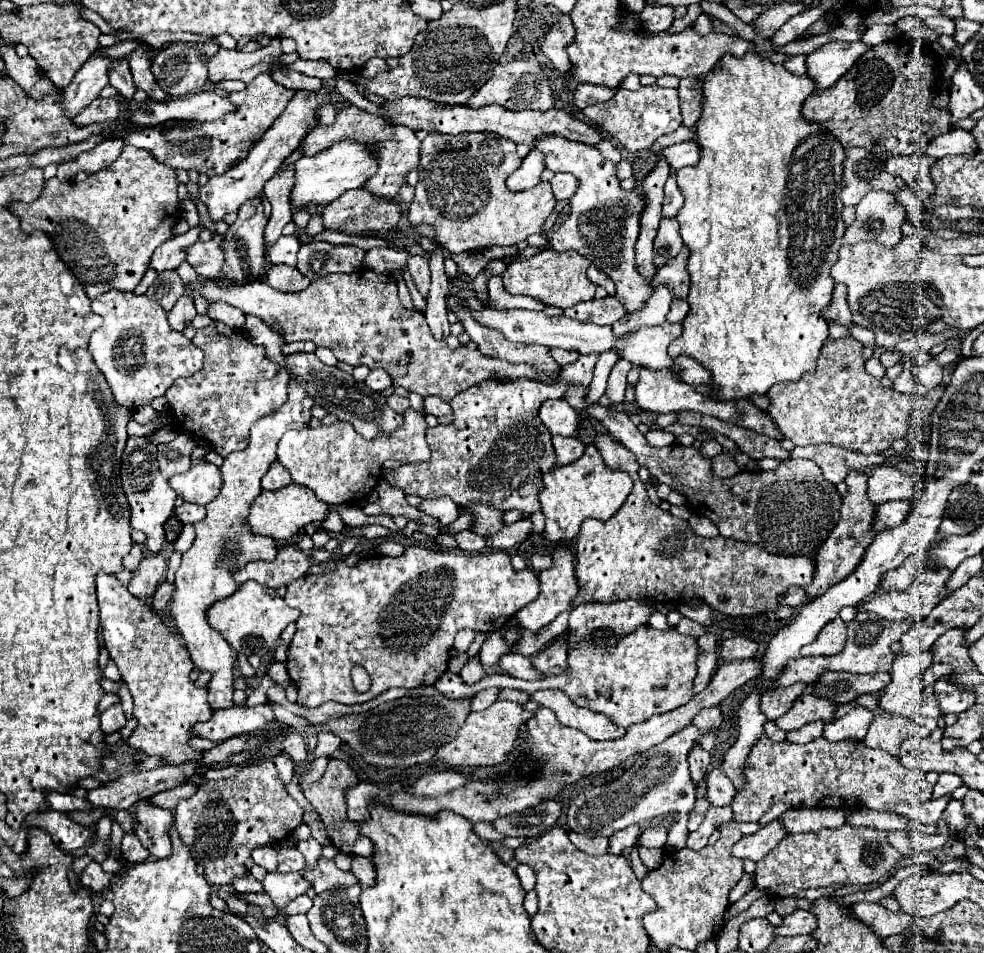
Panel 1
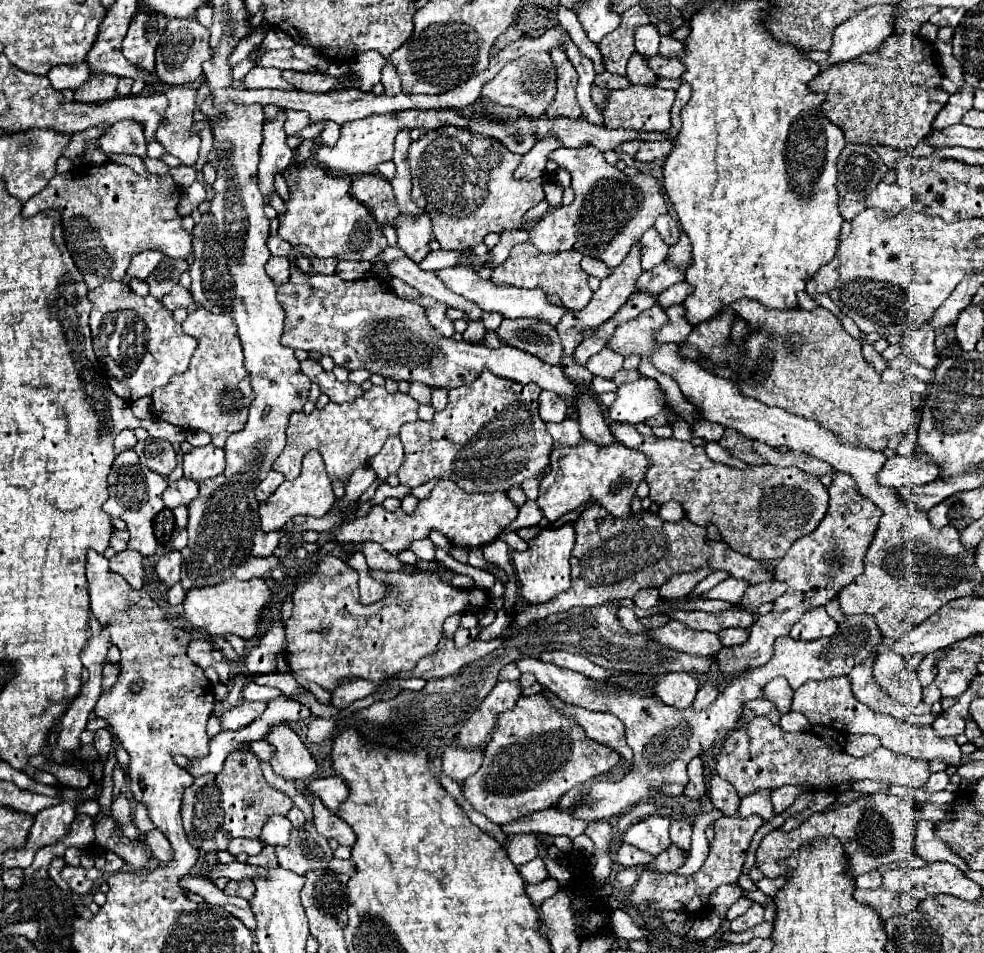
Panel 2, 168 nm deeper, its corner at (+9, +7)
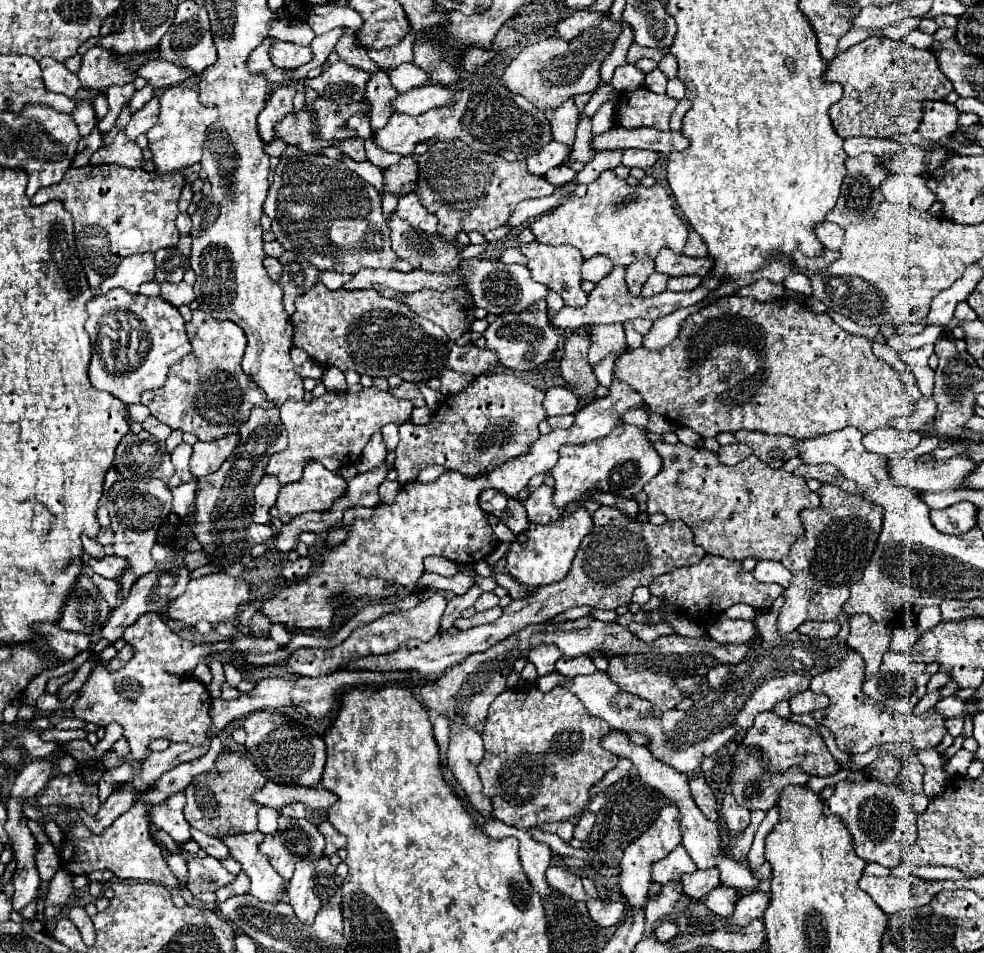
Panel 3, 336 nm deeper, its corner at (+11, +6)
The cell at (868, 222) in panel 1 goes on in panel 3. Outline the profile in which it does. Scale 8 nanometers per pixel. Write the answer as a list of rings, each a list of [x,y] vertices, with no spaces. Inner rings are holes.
[[[893,174],[881,182],[881,192],[885,200],[895,204],[909,204],[919,210],[929,210],[935,202],[935,194],[927,188],[921,176],[911,174]]]

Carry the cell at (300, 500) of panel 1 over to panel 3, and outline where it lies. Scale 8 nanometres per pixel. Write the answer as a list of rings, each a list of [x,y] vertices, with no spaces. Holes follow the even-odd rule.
[[[307,460],[301,480],[281,488],[269,516],[279,518],[285,514],[297,516],[303,512],[325,512],[345,488],[347,482],[341,476],[323,468],[317,460]]]

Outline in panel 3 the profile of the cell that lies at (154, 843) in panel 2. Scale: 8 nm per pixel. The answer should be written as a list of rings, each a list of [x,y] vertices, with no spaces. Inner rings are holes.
[[[167,852],[165,860],[167,860],[167,866],[171,868],[171,872],[173,872],[177,878],[181,878],[181,882],[187,882],[187,862],[185,862],[183,854]]]

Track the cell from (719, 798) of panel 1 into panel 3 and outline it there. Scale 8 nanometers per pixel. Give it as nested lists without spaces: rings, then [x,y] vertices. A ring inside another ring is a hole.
[[[727,792],[727,794],[723,796],[721,816],[723,816],[723,820],[725,820],[725,824],[727,824],[727,828],[729,828],[731,832],[741,832],[741,830],[749,824],[749,820],[751,820],[751,818],[749,818],[749,810],[743,808],[743,806],[739,806],[739,804],[735,802],[735,798],[733,798],[731,792]]]

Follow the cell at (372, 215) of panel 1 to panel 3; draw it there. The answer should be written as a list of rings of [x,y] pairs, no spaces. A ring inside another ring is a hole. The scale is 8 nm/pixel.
[[[413,156],[401,158],[399,164],[383,170],[383,194],[393,192],[397,198],[413,192],[417,178],[417,166]]]

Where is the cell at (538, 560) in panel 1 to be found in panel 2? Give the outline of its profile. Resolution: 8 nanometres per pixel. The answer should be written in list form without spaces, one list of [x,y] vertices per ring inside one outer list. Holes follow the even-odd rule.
[[[505,531],[503,535],[499,535],[499,539],[505,541],[511,551],[527,551],[527,543],[515,531]]]

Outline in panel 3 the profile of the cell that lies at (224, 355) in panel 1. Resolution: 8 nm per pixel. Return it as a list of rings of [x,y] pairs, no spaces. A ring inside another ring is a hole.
[[[193,310],[193,318],[185,328],[193,344],[191,354],[187,354],[183,362],[171,366],[171,374],[163,388],[143,392],[141,402],[171,430],[191,432],[203,442],[237,434],[239,426],[247,422],[251,408],[273,406],[265,398],[265,392],[241,370],[241,358],[247,344],[245,334],[235,322],[217,320],[203,310]]]

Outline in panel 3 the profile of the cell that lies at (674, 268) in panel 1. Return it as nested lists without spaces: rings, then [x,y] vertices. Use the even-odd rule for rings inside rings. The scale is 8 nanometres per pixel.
[[[691,230],[689,236],[687,236],[683,254],[685,254],[685,256],[691,256],[691,258],[703,258],[703,256],[707,256],[707,246],[705,246],[705,242],[703,242],[693,230]]]

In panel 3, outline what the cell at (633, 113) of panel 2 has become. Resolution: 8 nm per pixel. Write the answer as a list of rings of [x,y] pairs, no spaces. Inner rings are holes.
[[[637,88],[623,94],[617,106],[617,124],[623,128],[653,126],[657,130],[669,130],[669,116],[677,106],[675,98],[667,94],[655,94],[647,88]]]

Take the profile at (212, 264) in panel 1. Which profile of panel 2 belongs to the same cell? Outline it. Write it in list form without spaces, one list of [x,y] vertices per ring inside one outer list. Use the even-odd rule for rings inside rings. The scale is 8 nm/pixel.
[[[111,161],[103,165],[85,163],[67,173],[55,175],[41,193],[33,195],[23,205],[23,217],[33,217],[45,209],[59,209],[63,215],[67,249],[73,255],[75,265],[83,273],[87,287],[95,289],[105,281],[121,281],[125,277],[125,271],[133,255],[145,249],[155,249],[175,259],[187,259],[193,247],[191,247],[191,233],[181,229],[181,217],[177,213],[179,197],[181,197],[181,187],[173,181],[171,175],[137,175],[129,167]]]

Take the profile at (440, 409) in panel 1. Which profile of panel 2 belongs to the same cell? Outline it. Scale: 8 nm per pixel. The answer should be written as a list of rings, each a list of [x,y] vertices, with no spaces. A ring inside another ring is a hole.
[[[411,383],[409,395],[411,395],[417,403],[425,403],[425,405],[429,405],[429,403],[431,403],[431,389],[429,389],[427,385],[421,385],[421,383]]]

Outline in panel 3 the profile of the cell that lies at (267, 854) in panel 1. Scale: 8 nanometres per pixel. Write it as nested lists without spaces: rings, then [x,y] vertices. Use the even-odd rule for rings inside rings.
[[[191,830],[191,838],[209,854],[209,856],[213,856],[213,858],[217,858],[217,860],[225,860],[225,858],[229,858],[231,854],[229,854],[229,848],[223,844],[223,840],[219,840],[219,838],[215,838],[215,836],[207,836],[207,834],[203,834],[203,832],[199,832],[199,830]]]

